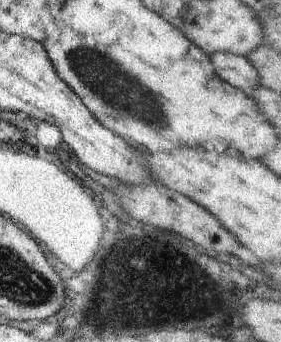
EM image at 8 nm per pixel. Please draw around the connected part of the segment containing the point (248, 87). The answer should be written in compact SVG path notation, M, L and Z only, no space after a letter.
M215 52L209 57L216 74L248 96L251 96L253 90L260 85L256 67L247 57L225 52Z

